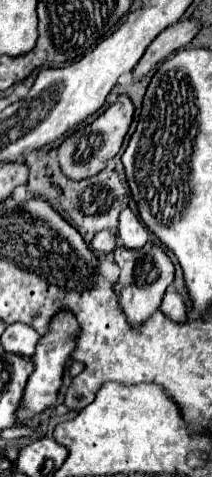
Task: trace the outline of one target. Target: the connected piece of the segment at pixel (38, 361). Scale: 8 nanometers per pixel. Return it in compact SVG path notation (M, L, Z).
M60 312L52 322L50 332L40 338L40 342L36 346L36 354L32 356L34 372L28 378L24 398L22 398L22 406L18 410L18 420L30 420L32 416L44 412L48 406L52 406L56 402L56 394L58 394L58 388L62 384L64 364L70 358L70 350L74 350L74 338L76 336L78 336L76 318L70 312Z

